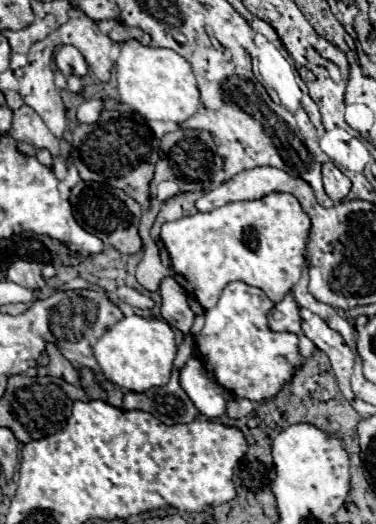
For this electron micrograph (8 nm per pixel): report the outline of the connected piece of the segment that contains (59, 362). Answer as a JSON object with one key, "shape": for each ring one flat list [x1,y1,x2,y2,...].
{"shape":[[46,344,46,352,50,356,50,362,48,362,48,366,38,366,38,374,58,376,58,378,64,378,66,382,74,384,78,380,76,368,60,354,60,350,54,344]]}

